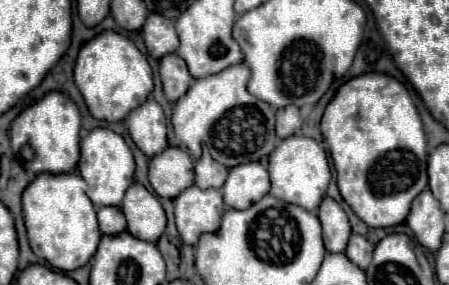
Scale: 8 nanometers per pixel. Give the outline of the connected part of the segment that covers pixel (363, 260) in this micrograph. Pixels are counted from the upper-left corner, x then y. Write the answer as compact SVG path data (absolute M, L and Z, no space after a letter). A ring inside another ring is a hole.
M352 235L350 237L346 255L354 265L358 265L360 269L366 269L372 261L372 253L374 253L374 245L370 241L366 241L362 235Z

